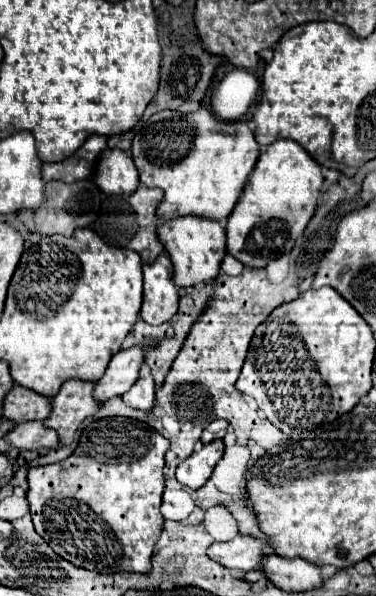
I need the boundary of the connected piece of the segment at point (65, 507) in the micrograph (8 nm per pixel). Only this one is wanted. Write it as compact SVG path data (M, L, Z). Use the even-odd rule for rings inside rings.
M107 417L93 421L83 429L79 445L71 457L61 463L29 469L27 501L31 507L35 531L59 557L67 559L75 567L89 571L95 569L107 575L121 571L149 573L153 547L163 529L163 515L159 507L165 485L163 469L167 449L169 439L165 439L147 423L129 417Z

